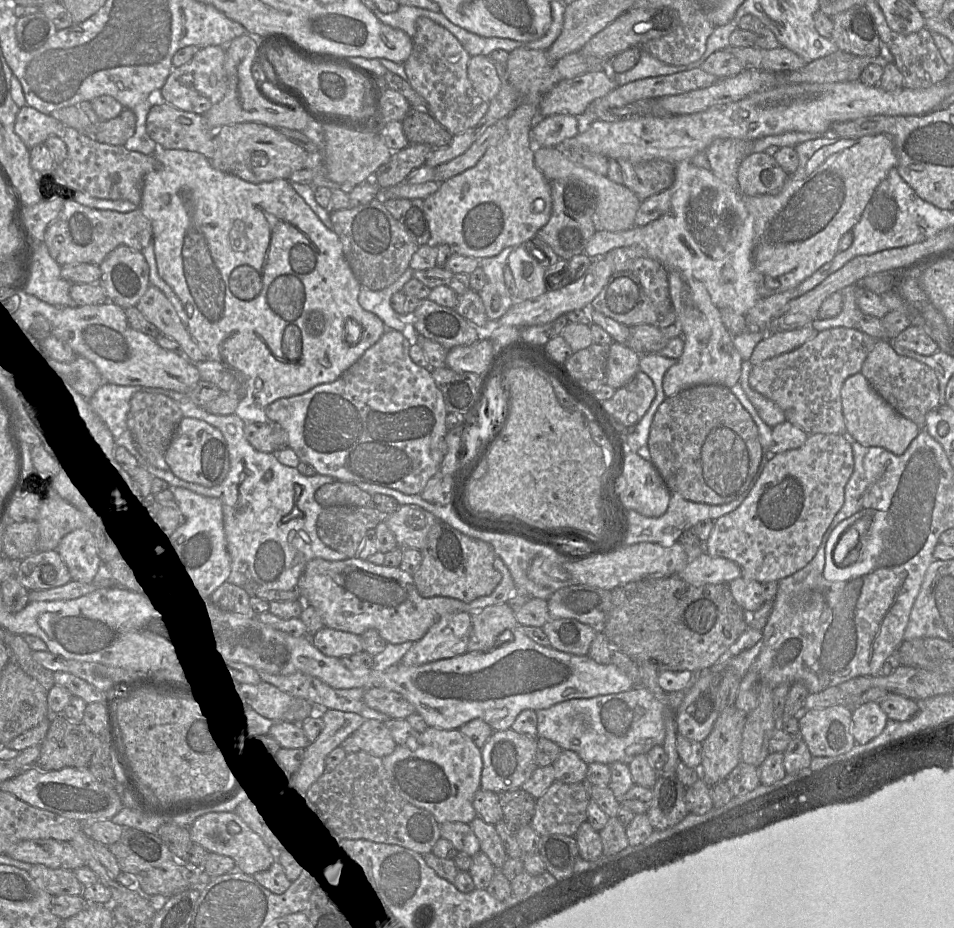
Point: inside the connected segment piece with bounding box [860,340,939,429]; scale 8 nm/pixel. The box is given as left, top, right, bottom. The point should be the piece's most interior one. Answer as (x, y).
(911, 388)

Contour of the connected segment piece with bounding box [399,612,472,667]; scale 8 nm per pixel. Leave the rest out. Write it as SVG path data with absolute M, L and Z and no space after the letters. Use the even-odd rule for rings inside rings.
M466 612L443 616L421 639L412 643L399 665L421 666L466 653L471 626L471 615Z

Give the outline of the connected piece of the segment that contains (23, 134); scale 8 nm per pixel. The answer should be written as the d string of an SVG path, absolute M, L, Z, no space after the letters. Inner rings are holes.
M25 105L19 109L14 130L28 149L45 143L54 134L61 134L64 125L52 114L45 114Z

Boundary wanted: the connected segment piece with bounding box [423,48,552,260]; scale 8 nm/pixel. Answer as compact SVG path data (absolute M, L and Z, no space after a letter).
M517 48L509 52L506 62L506 82L519 94L518 107L507 117L504 135L491 145L478 163L464 172L441 182L440 188L424 199L424 212L429 223L430 239L427 243L437 247L448 245L453 253L476 259L498 255L506 247L525 245L547 224L552 211L551 182L535 166L534 151L529 139L531 127L543 118L538 113L541 79L547 75L551 62L547 50Z

